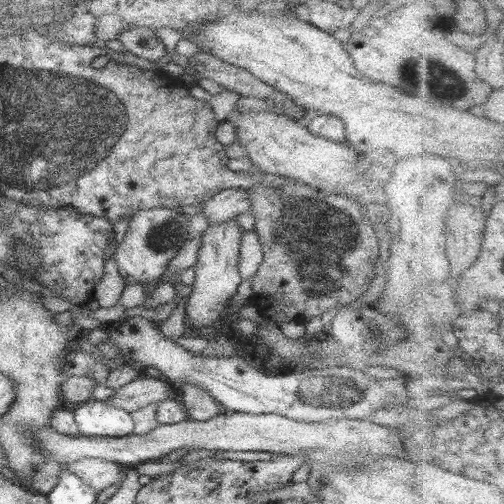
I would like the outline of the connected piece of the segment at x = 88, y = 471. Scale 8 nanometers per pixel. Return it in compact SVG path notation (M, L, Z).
M102 458L70 462L64 468L79 477L86 486L94 488L97 493L118 484L122 472L122 466Z

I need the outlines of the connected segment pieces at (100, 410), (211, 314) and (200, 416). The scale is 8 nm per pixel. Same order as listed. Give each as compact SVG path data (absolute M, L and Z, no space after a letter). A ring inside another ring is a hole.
M95 398L80 404L74 411L74 418L81 435L124 438L134 434L130 413Z
M230 218L220 224L209 225L201 236L202 244L197 255L197 263L193 270L196 277L194 289L185 299L185 312L192 326L202 327L215 325L223 317L226 305L236 294L238 286L243 282L238 272L240 243L245 230L238 225L236 218Z
M190 382L180 383L182 396L179 399L189 418L206 421L221 412L222 406L210 396L210 392L206 392L206 390L190 384Z

